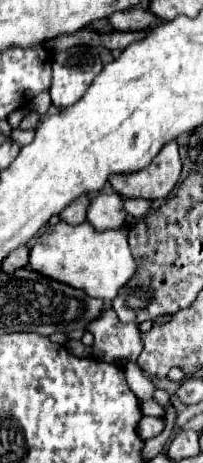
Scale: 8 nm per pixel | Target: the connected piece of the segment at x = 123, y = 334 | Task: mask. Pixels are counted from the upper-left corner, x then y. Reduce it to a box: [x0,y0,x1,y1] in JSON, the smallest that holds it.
[88,308,142,364]

